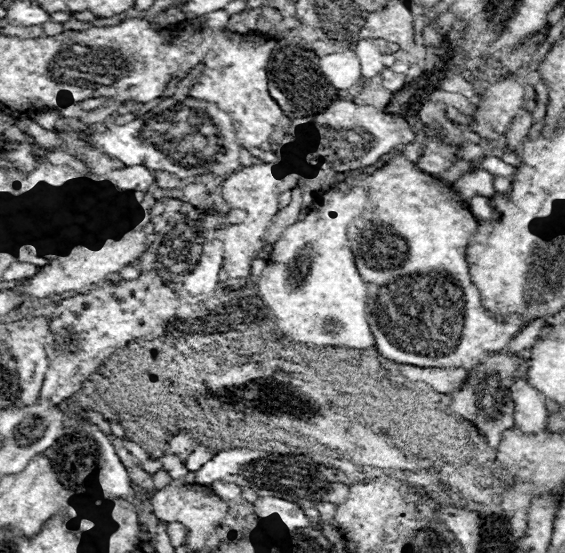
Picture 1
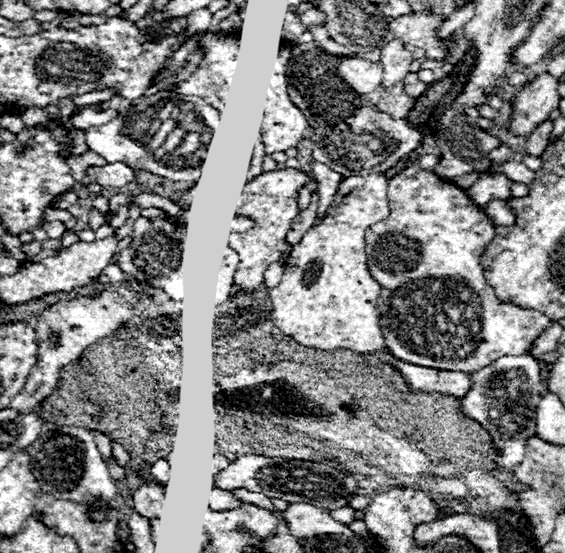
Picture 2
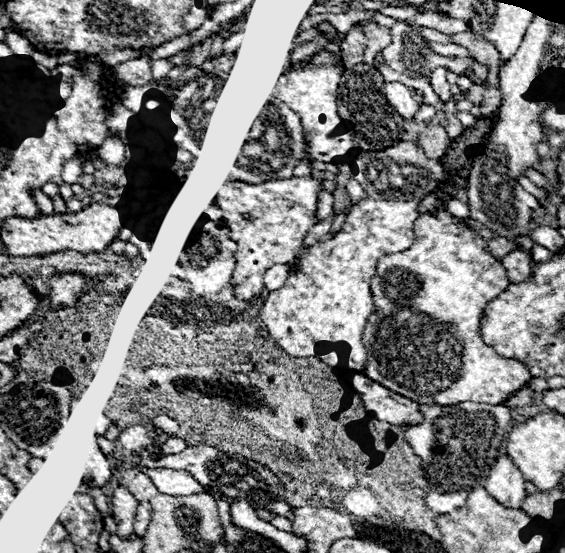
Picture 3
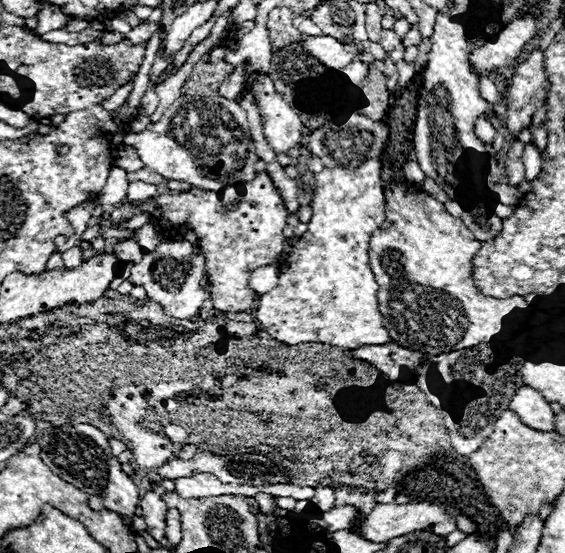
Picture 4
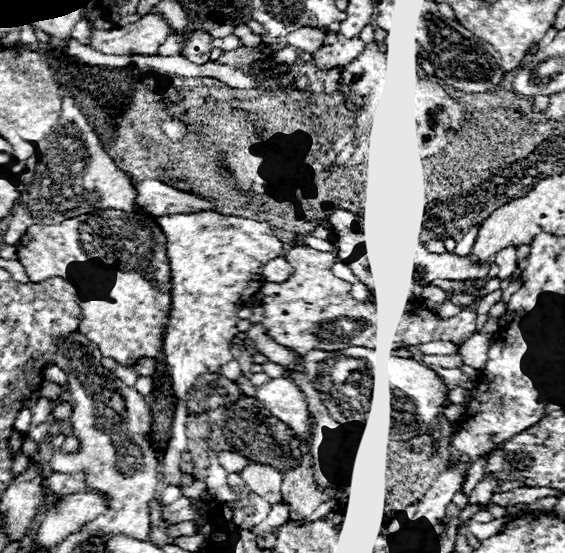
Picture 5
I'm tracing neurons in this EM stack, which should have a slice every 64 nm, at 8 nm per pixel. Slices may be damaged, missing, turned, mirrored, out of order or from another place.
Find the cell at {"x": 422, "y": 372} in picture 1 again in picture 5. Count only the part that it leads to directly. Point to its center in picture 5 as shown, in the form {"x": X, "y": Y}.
{"x": 157, "y": 198}

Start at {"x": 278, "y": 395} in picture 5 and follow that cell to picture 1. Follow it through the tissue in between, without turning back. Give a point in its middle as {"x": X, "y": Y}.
{"x": 133, "y": 62}

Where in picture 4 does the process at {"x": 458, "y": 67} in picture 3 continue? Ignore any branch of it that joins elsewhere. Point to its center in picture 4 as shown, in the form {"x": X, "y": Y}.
{"x": 336, "y": 19}

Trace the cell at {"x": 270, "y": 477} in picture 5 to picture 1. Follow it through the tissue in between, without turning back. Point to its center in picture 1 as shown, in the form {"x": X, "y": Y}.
{"x": 343, "y": 69}

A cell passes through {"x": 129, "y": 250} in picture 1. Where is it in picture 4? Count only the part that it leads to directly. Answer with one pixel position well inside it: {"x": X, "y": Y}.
{"x": 18, "y": 298}

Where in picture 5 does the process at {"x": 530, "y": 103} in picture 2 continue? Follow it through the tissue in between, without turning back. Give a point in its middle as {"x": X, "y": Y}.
{"x": 17, "y": 505}

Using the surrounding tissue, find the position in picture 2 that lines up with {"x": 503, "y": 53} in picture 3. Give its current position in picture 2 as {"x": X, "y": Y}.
{"x": 459, "y": 10}

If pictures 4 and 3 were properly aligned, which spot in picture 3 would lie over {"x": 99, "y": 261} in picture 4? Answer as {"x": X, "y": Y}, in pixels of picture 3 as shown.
{"x": 94, "y": 221}

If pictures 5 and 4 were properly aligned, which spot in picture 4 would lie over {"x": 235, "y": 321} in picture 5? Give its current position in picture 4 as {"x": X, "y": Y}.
{"x": 310, "y": 222}

